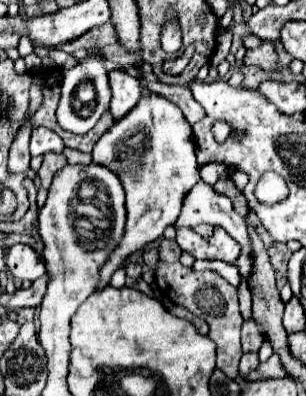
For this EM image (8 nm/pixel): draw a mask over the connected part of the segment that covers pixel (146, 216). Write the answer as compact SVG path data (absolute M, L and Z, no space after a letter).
M144 87L140 93L140 103L136 103L124 119L114 121L112 127L96 141L96 147L92 149L94 163L104 165L118 175L126 191L128 209L126 233L102 267L102 277L98 283L100 289L110 283L110 275L122 267L130 253L156 241L164 233L166 225L172 225L178 219L186 193L200 179L194 149L192 127L184 119L182 111L174 103L168 103L168 99L152 95L152 91L144 91Z

